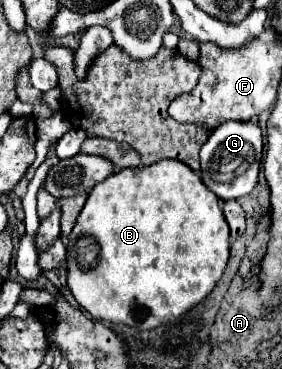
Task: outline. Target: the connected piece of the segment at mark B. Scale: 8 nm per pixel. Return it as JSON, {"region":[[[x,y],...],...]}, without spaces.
{"region":[[[164,159],[150,167],[120,169],[88,193],[88,201],[70,233],[66,253],[68,287],[90,317],[150,331],[204,301],[224,275],[228,259],[230,229],[218,197],[188,165]]]}

